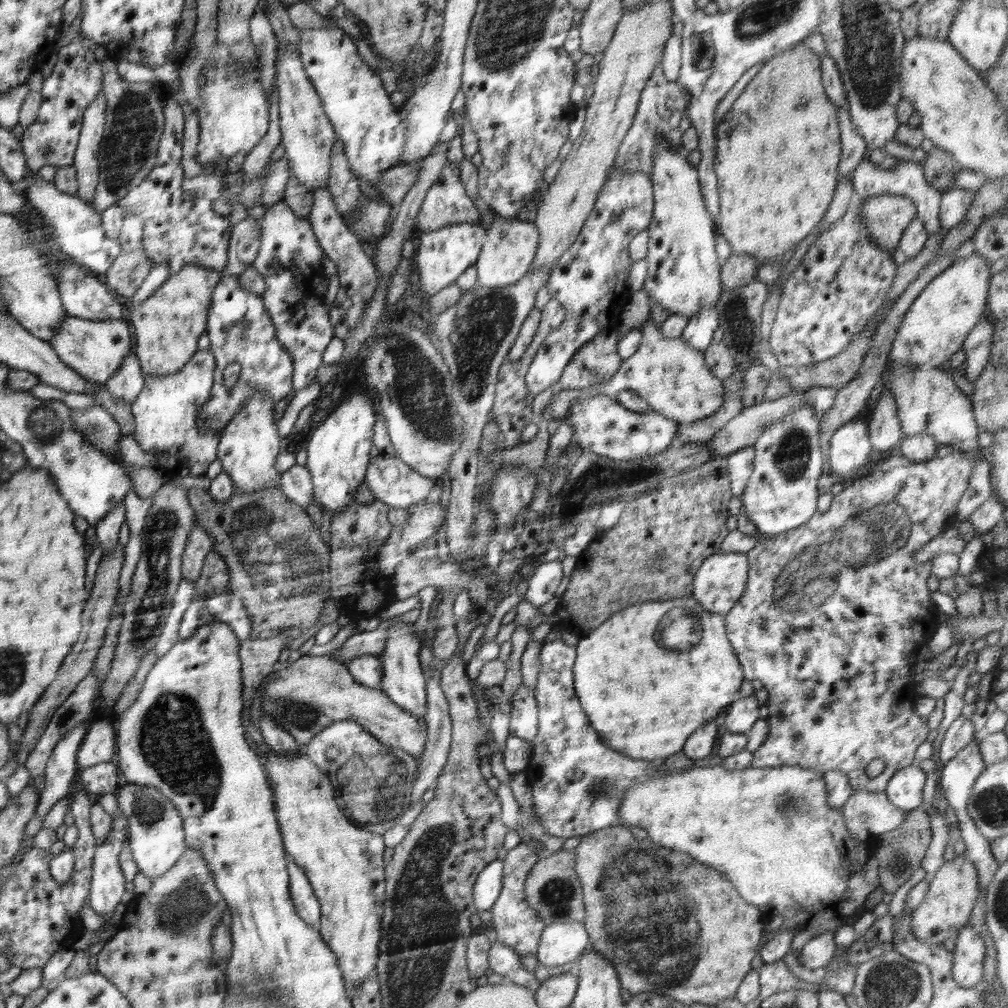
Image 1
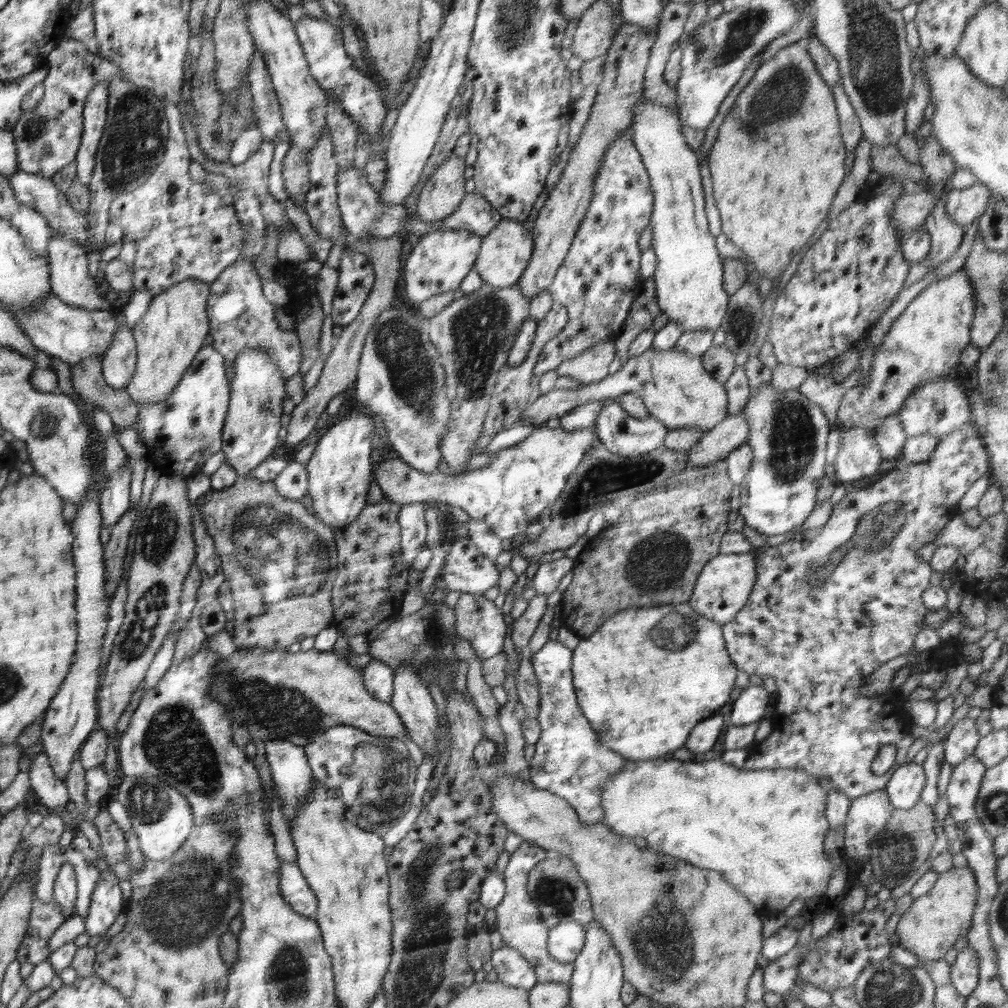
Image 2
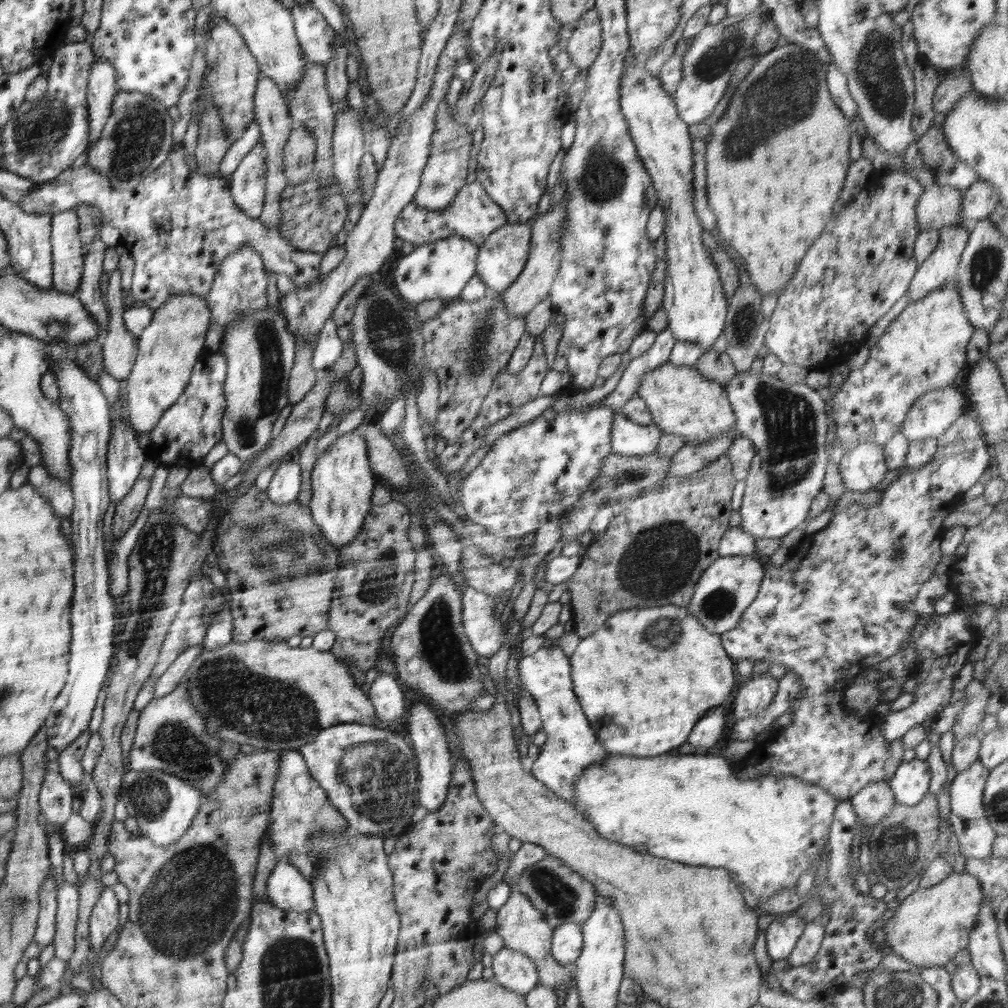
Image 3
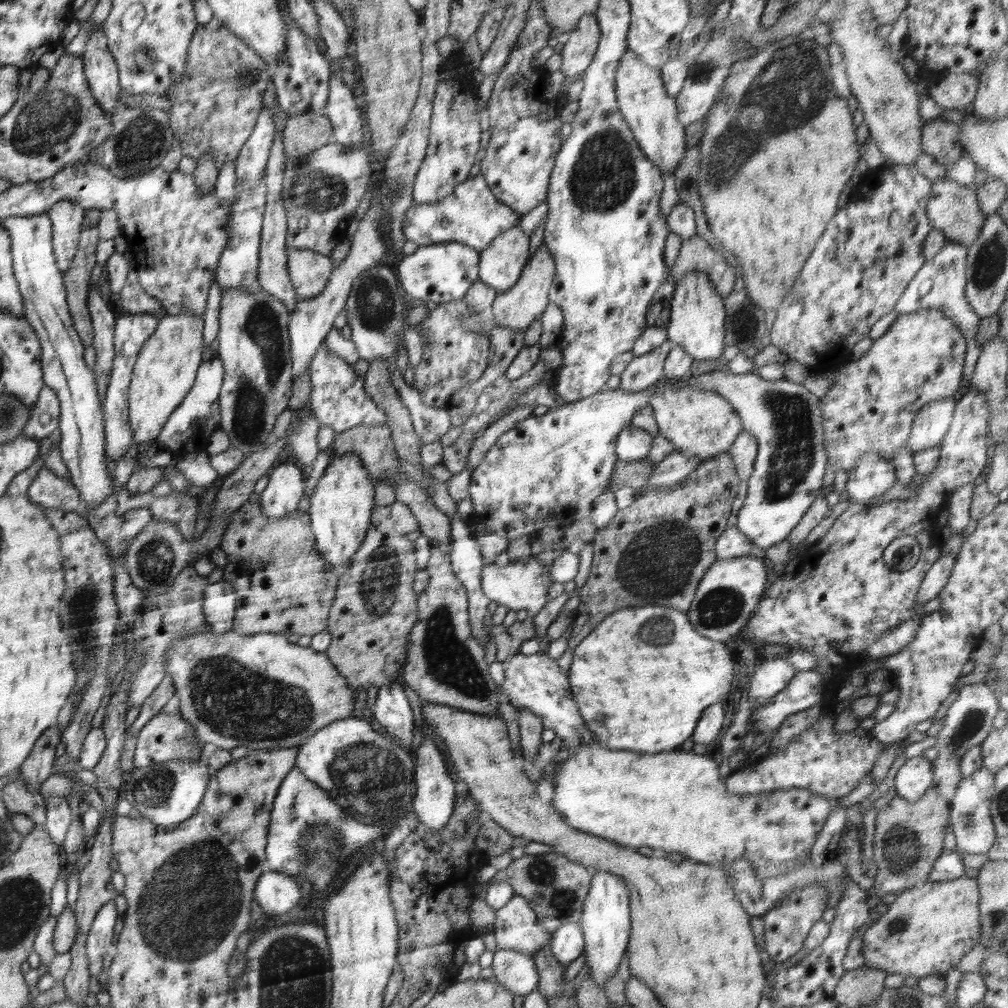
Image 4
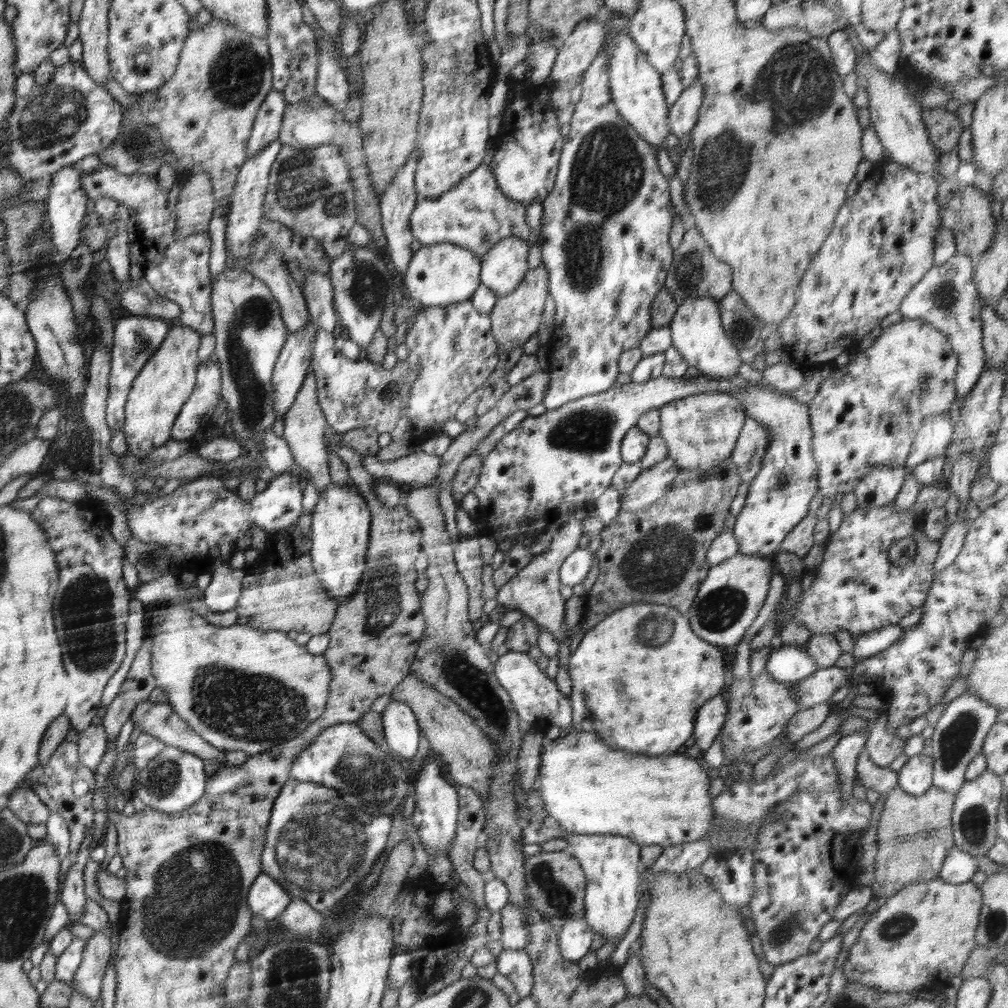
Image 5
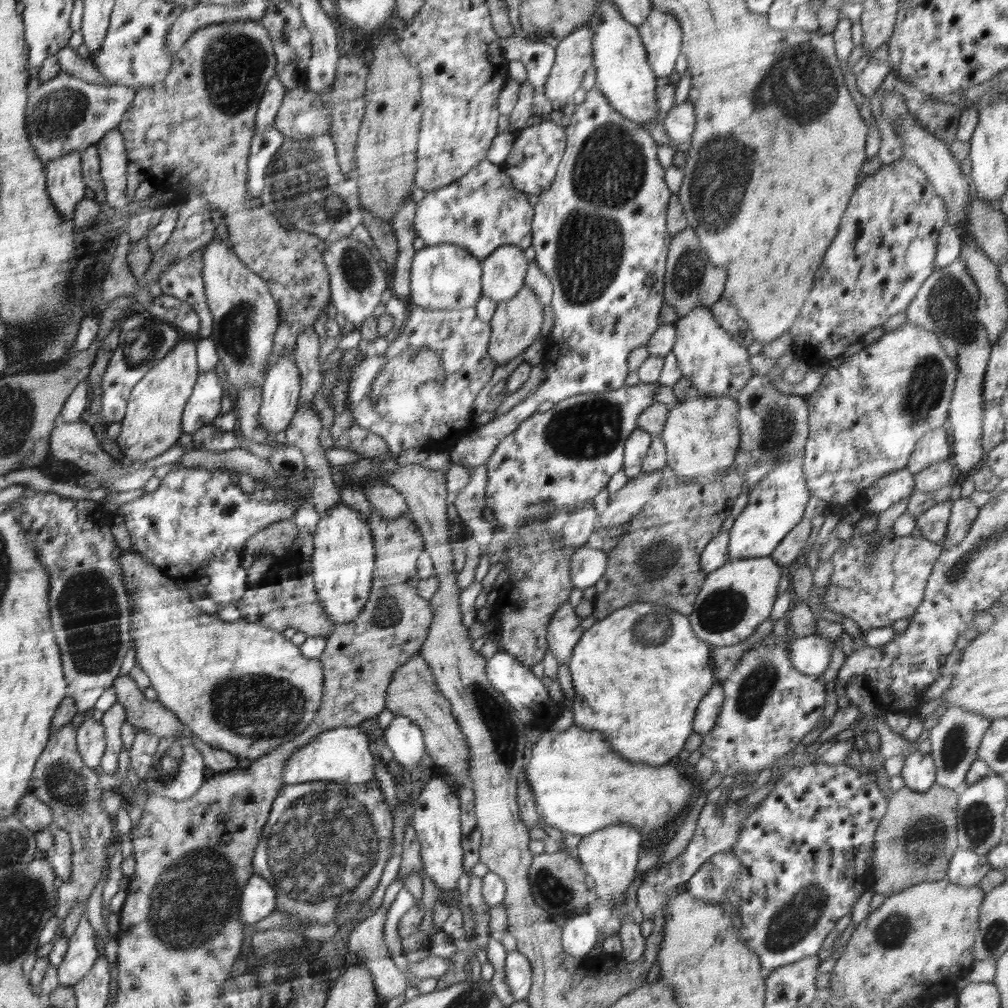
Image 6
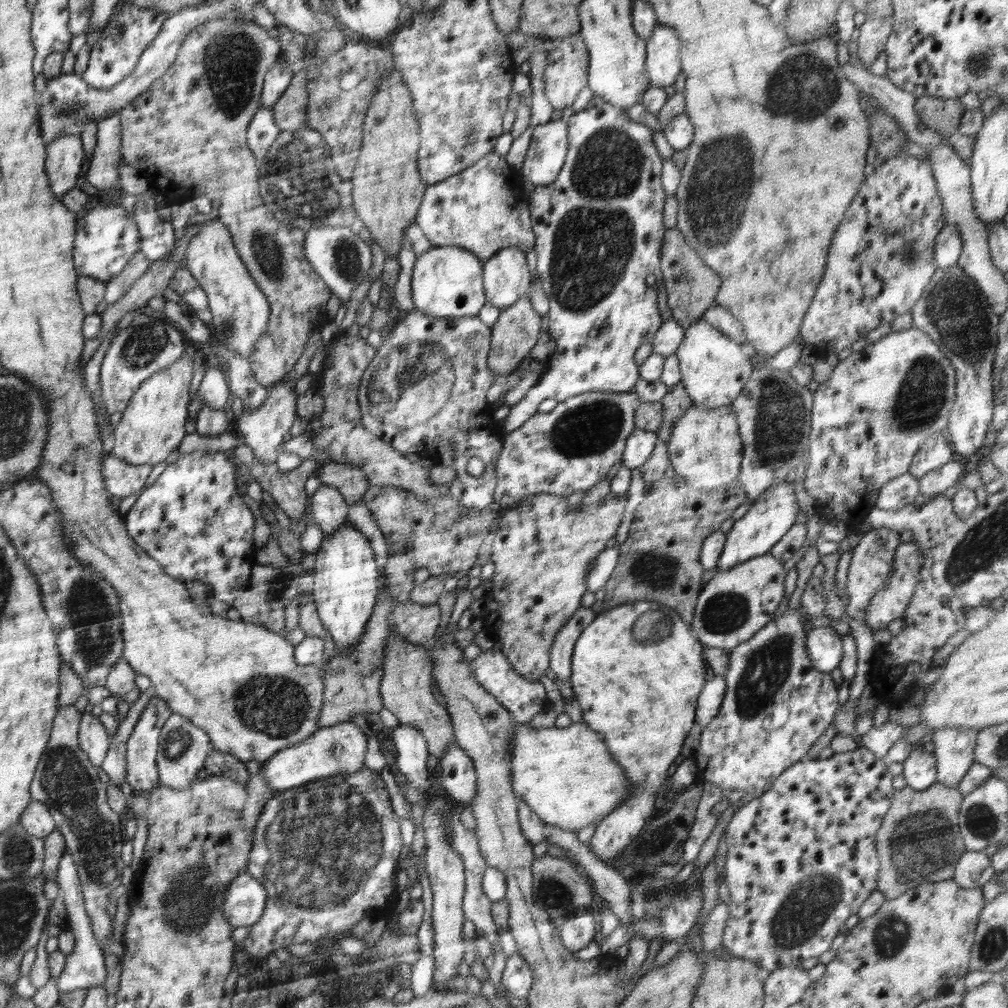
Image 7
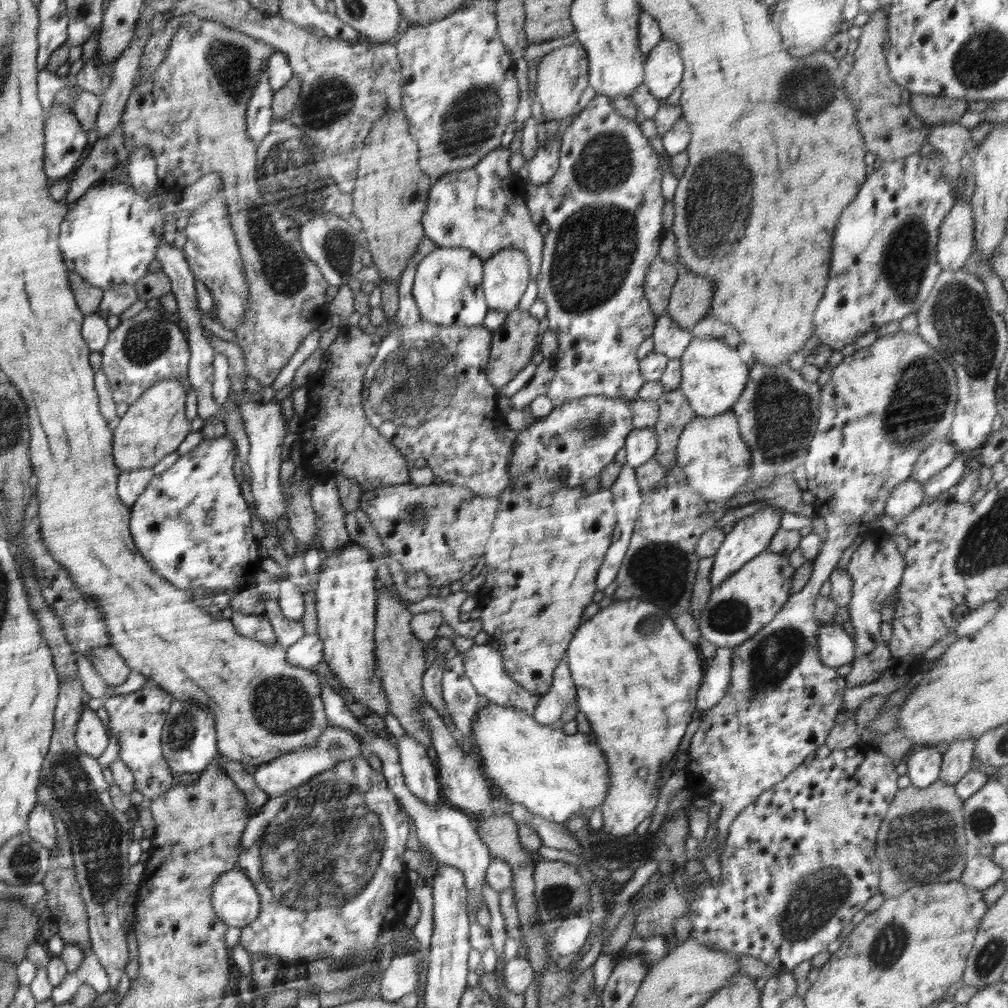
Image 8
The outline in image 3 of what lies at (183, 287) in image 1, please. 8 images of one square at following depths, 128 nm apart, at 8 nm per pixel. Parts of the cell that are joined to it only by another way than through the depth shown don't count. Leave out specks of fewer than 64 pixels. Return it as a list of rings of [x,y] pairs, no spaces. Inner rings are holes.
[[[188,293],[172,295],[164,305],[153,310],[153,317],[150,326],[146,327],[146,334],[140,333],[137,338],[137,357],[126,379],[128,420],[138,434],[150,432],[156,426],[162,413],[170,408],[177,398],[180,398],[190,380],[198,357],[202,352],[206,352],[204,342],[206,342],[211,315],[205,299]]]

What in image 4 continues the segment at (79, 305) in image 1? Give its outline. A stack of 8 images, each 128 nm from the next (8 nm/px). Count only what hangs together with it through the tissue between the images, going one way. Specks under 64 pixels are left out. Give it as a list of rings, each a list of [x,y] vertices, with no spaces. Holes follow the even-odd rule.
[[[59,200],[48,212],[53,223],[52,249],[62,274],[71,268],[70,263],[76,258],[85,212],[85,207],[71,200]]]

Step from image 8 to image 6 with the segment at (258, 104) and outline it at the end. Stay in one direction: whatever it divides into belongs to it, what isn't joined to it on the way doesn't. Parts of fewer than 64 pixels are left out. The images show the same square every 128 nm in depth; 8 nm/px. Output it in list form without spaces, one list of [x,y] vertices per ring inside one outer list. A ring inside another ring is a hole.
[[[274,126],[264,132],[254,132],[247,160],[247,192],[253,198],[260,198],[268,165],[284,139],[283,134],[278,132]]]

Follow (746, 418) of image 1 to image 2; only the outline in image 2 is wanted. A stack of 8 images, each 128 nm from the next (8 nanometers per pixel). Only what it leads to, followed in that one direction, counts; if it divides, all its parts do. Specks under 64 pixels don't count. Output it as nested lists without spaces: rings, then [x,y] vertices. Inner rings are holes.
[[[742,413],[726,417],[685,452],[688,468],[700,468],[726,459],[733,450],[747,442],[749,432],[750,425]]]

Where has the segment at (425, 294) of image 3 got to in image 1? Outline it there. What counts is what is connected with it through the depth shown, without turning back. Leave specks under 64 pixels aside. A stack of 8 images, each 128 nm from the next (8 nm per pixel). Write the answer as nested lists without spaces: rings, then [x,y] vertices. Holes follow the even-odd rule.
[[[474,223],[450,225],[423,233],[420,237],[420,246],[413,258],[418,266],[420,282],[416,285],[420,286],[420,290],[426,292],[427,297],[430,297],[446,288],[450,283],[454,283],[466,269],[475,266],[486,233],[487,230],[482,224]]]

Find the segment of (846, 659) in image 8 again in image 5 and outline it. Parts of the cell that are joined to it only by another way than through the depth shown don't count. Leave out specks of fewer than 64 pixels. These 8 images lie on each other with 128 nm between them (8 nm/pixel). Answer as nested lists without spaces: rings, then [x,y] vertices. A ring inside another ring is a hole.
[[[778,646],[769,654],[765,671],[774,682],[795,682],[810,676],[818,667],[803,646]]]

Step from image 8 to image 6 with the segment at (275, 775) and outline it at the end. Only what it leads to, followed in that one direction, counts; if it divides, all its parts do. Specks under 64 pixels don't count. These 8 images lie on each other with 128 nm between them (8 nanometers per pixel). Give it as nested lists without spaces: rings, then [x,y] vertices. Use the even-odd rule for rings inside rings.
[[[342,725],[338,728],[326,730],[314,738],[306,746],[295,750],[286,761],[283,770],[283,781],[286,785],[310,781],[349,782],[363,784],[375,780],[374,757],[368,747],[367,734],[360,731],[360,726]]]

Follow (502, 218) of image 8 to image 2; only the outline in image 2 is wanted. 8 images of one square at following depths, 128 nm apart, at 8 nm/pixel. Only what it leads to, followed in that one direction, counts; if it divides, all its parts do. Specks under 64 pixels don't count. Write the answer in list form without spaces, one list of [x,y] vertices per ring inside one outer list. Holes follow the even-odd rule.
[[[346,166],[345,170],[338,171],[337,175],[337,201],[341,212],[341,222],[350,235],[356,238],[377,236],[388,238],[400,229],[407,230],[407,236],[414,234],[424,236],[437,230],[469,230],[478,236],[486,236],[501,220],[501,214],[476,191],[465,193],[458,208],[444,220],[438,222],[424,222],[416,214],[407,212],[403,204],[387,205],[379,199],[379,194],[371,187],[363,171],[356,166]]]

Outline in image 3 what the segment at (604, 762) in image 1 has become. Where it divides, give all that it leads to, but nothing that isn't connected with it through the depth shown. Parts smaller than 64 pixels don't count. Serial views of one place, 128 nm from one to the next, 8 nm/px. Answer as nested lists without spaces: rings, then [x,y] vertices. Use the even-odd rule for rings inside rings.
[[[540,647],[532,655],[519,660],[520,693],[528,693],[541,714],[541,730],[546,733],[546,742],[540,747],[531,772],[542,784],[566,802],[577,804],[574,794],[576,779],[589,766],[606,758],[606,750],[598,744],[596,734],[588,724],[584,711],[578,702],[571,679],[569,658],[561,647]]]

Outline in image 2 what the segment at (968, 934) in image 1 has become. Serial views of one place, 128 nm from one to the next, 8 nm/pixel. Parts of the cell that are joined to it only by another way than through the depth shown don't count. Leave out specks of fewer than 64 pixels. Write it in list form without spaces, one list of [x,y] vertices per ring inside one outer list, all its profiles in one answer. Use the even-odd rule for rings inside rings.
[[[972,946],[958,952],[956,962],[951,965],[951,982],[958,994],[965,997],[978,986],[978,956]]]

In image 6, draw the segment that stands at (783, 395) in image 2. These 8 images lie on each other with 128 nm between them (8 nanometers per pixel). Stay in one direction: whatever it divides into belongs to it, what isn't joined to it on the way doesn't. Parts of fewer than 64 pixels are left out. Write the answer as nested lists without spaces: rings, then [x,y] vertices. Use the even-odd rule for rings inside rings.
[[[660,381],[624,385],[613,391],[584,393],[566,398],[546,412],[536,411],[522,421],[517,430],[506,435],[494,449],[486,464],[486,508],[492,510],[500,530],[516,533],[532,521],[552,517],[561,506],[573,513],[582,503],[593,500],[607,487],[610,477],[623,470],[624,445],[628,435],[637,428],[639,414],[655,402]],[[803,460],[780,462],[770,474],[766,474],[754,488],[749,490],[748,505],[734,520],[729,535],[729,560],[768,556],[804,518],[804,508],[810,499],[806,477],[802,472]]]

